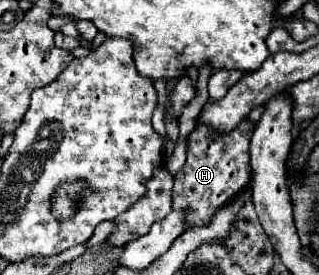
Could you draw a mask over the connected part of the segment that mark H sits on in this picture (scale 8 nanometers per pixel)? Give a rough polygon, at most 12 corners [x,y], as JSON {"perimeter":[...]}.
{"perimeter":[[254,123],[232,133],[198,125],[174,175],[186,229],[250,183]]}

